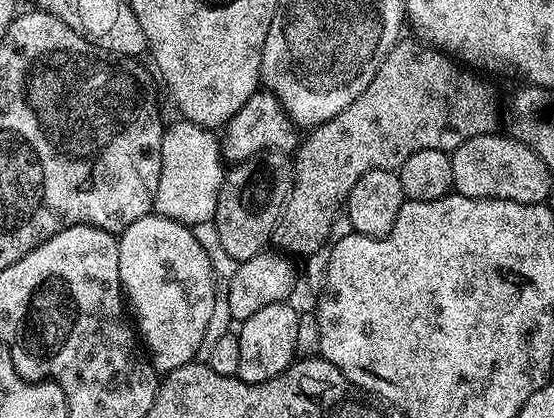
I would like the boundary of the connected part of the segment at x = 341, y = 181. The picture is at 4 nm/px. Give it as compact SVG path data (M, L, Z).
M399 41L390 50L380 69L376 69L376 77L372 77L368 89L364 89L364 93L360 93L360 97L356 97L348 109L318 124L309 132L311 135L307 139L305 136L301 140L293 156L294 188L272 240L273 246L283 256L309 257L316 253L316 249L331 242L332 225L336 217L343 214L348 193L352 193L352 185L356 185L364 173L372 169L397 171L404 161L408 161L408 157L412 157L412 153L420 153L420 149L440 149L452 153L464 145L464 141L472 141L472 137L491 134L497 128L494 126L500 123L500 109L494 105L493 93L476 76L469 75L474 73L441 51L435 51L418 41L406 42Z

